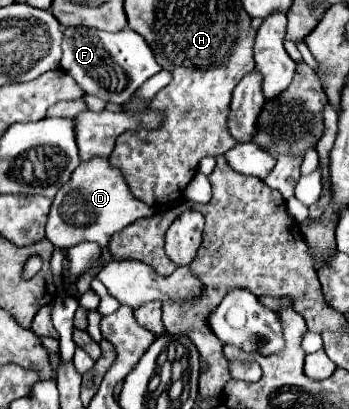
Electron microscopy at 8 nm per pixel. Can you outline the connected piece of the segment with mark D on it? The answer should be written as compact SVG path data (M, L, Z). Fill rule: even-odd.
M93 157L89 161L81 161L71 179L57 191L45 231L47 239L59 249L69 249L81 241L93 241L105 249L113 233L125 229L141 217L149 217L155 213L157 211L153 207L147 207L143 201L135 199L123 173L113 167L109 159Z

